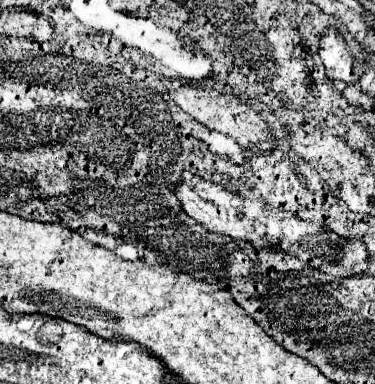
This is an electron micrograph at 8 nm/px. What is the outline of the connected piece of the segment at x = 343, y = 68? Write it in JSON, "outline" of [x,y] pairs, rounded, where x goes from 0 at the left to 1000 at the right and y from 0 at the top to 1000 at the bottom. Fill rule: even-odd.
{"outline":[[[877,65],[856,96],[851,148],[872,180],[872,201],[888,211],[920,211],[925,221],[947,221],[957,201],[941,190],[941,143],[925,122],[925,107],[904,86],[893,65]]]}

